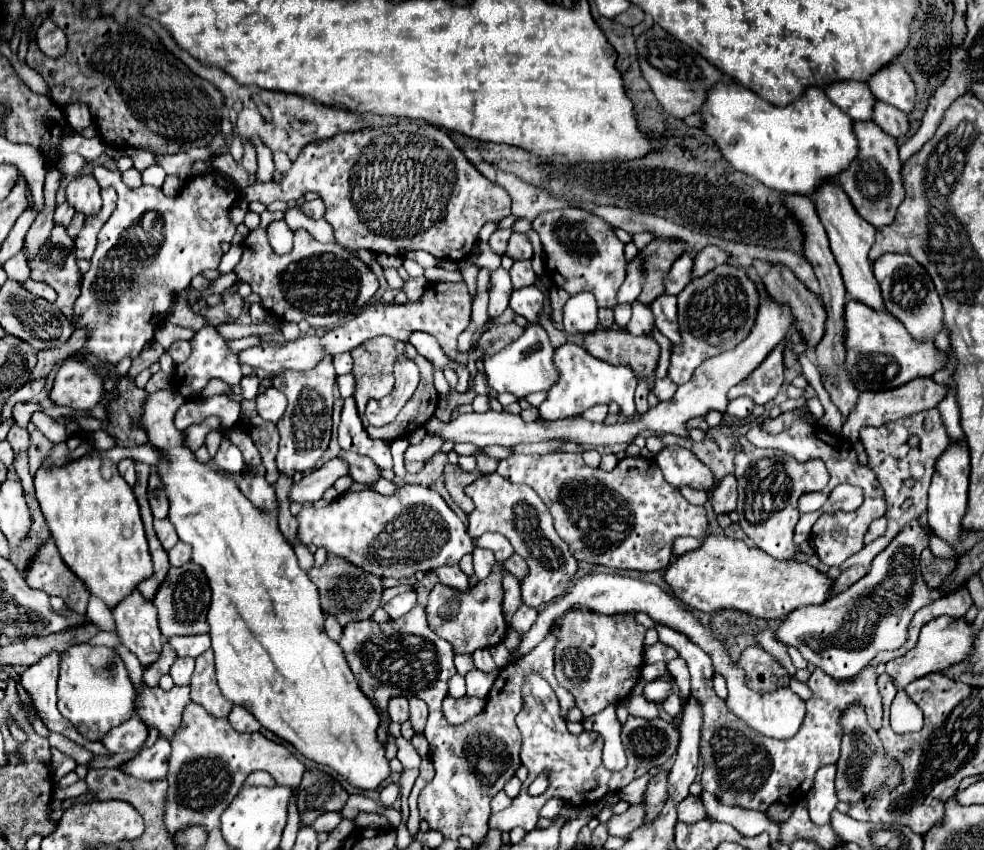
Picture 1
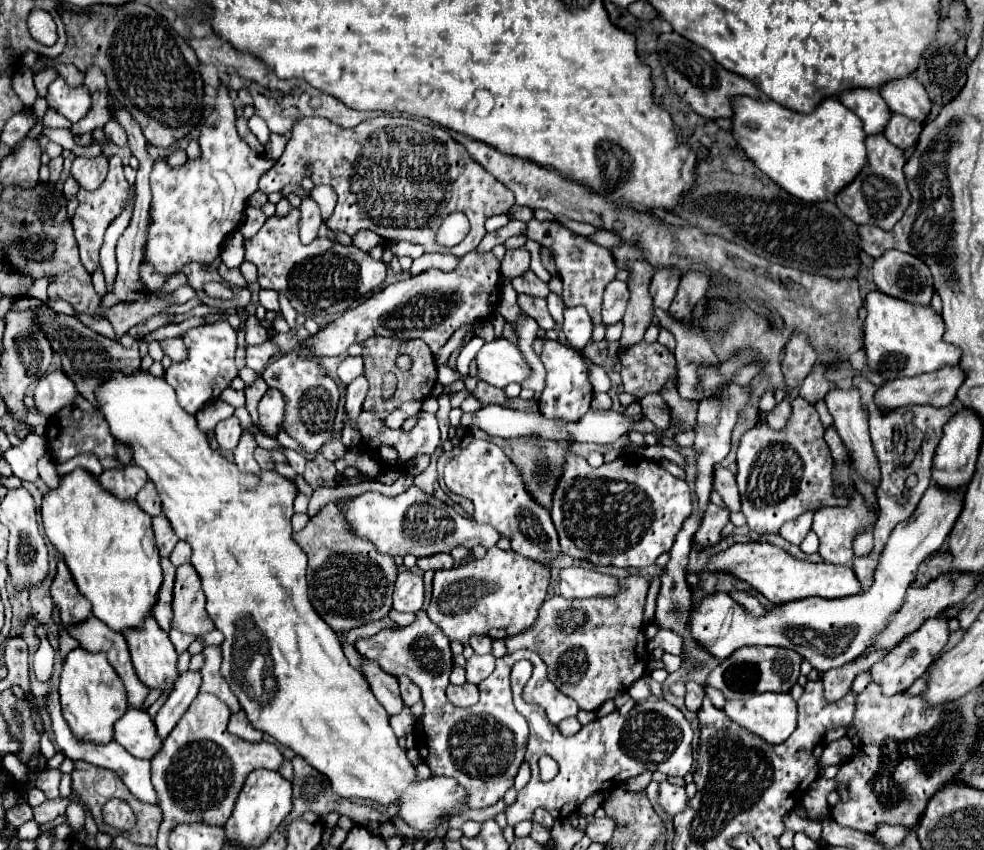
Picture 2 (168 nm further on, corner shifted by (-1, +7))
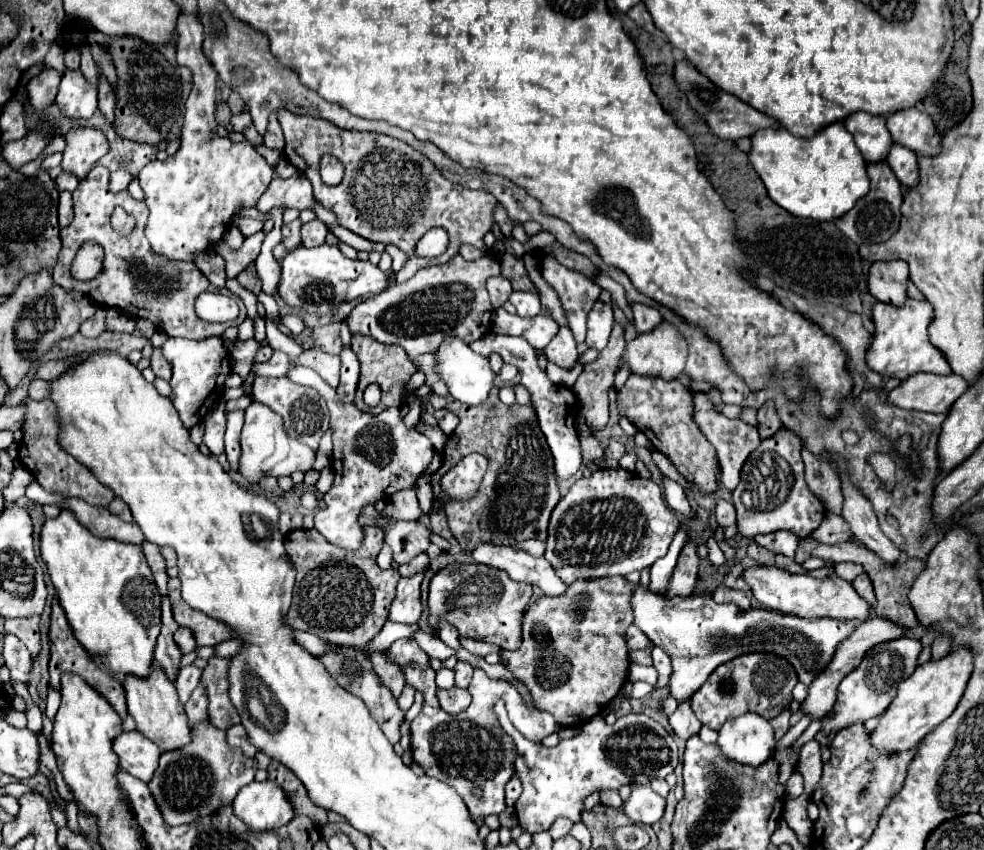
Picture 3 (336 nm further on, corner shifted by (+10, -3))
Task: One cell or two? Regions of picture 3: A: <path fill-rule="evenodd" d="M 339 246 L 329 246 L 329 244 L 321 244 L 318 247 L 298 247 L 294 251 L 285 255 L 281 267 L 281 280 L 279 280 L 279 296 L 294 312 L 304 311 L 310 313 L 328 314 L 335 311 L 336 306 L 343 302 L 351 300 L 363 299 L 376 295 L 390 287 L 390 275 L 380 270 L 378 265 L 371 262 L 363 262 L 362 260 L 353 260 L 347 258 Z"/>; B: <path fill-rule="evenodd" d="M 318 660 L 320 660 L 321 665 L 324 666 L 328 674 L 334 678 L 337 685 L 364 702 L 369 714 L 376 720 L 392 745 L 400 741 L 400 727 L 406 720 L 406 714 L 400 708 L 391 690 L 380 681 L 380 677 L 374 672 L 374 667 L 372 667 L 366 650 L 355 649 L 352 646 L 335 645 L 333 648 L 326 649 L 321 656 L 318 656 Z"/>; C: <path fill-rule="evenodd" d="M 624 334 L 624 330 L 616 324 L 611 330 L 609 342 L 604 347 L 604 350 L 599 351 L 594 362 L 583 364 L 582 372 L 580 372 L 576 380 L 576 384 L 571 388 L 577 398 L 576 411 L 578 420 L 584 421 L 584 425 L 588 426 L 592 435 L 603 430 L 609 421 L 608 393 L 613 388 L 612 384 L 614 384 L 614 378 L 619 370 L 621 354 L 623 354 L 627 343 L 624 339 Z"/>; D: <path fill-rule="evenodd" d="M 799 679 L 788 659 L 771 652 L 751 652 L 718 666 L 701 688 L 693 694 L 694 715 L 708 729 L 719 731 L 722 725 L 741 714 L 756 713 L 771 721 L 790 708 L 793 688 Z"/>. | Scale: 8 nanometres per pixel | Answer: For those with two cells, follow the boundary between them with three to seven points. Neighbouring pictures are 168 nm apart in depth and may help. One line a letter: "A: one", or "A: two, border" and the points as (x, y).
A: one
B: one
C: one
D: one

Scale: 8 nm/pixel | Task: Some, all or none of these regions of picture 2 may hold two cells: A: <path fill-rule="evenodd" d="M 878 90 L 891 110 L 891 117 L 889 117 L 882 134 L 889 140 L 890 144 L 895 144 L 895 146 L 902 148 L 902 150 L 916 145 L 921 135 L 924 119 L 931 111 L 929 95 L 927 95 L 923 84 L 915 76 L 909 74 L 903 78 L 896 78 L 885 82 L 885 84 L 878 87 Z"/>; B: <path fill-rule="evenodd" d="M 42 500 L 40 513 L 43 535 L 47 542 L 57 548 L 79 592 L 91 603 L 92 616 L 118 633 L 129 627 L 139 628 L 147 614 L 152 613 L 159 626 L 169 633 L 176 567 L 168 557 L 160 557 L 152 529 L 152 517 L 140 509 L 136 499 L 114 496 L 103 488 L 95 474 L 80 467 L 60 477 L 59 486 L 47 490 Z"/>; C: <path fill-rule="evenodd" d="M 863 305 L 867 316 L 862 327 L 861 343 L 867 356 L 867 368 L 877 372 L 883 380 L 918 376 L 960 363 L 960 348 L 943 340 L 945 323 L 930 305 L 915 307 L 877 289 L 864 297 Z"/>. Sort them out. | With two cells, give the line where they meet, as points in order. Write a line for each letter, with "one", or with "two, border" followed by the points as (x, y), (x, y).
A: two, border (891, 113), (902, 113), (918, 120), (922, 124)
B: two, border (160, 557), (159, 564), (162, 580), (154, 603), (151, 606), (152, 612)
C: one

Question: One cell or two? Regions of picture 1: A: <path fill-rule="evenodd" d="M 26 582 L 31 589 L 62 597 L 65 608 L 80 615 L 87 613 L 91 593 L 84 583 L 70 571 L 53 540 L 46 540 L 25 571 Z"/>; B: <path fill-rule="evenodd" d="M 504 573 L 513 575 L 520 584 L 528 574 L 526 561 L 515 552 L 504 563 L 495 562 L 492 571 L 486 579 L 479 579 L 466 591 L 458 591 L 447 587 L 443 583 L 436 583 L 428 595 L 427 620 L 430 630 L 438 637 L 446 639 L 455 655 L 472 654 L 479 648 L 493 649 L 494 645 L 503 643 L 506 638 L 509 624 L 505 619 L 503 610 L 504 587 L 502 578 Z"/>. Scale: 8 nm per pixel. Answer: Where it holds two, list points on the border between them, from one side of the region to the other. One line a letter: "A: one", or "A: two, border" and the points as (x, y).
A: one
B: one

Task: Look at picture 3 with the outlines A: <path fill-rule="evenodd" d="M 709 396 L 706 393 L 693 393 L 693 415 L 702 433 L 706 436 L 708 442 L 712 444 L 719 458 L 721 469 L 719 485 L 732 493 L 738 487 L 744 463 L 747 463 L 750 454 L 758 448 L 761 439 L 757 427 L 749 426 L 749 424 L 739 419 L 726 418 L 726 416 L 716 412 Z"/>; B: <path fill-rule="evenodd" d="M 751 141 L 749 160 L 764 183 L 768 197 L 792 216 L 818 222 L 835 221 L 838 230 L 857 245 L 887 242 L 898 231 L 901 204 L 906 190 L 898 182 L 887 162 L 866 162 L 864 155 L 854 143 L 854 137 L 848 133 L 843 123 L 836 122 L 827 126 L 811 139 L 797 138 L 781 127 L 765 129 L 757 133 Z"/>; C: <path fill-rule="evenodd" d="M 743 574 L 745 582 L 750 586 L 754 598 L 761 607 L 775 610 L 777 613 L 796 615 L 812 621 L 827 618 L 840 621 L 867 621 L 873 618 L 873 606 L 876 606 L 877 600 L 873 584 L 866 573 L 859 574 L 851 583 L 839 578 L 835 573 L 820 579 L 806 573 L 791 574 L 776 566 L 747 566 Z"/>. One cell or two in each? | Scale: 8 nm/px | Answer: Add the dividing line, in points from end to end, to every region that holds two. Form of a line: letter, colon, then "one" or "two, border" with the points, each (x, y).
A: one
B: two, border (869, 163), (866, 167), (869, 179), (868, 192), (845, 214), (834, 220)
C: two, border (851, 583), (852, 587), (872, 607)

